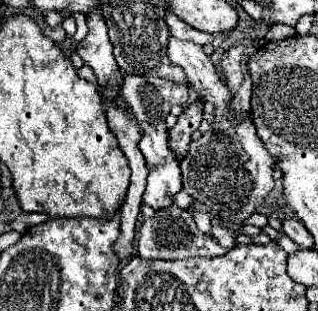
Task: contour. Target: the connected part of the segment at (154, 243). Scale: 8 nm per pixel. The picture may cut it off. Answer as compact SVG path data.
M179 206L157 210L151 218L147 218L137 234L137 254L147 260L187 260L193 256L223 256L225 248L221 248L211 234L203 234L189 210Z

